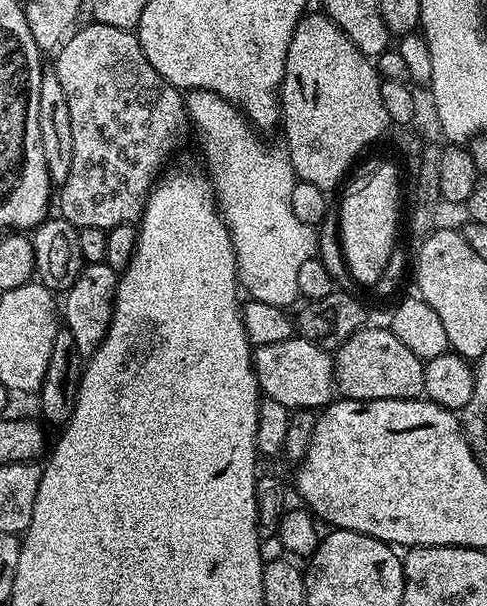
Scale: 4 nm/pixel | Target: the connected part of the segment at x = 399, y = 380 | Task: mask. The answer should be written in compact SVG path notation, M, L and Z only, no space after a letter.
M363 326L361 331L352 333L348 341L336 348L334 355L334 382L339 396L347 399L417 399L424 392L424 363L423 360L408 349L385 326Z

